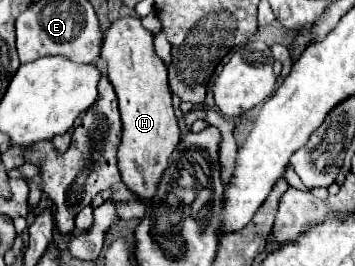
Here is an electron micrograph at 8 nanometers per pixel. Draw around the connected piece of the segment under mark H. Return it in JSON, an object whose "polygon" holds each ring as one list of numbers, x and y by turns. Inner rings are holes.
{"polygon":[[119,17,103,33,101,59,107,63,107,77,119,97,123,119,123,143,119,145,119,171,125,185,139,197,155,195,157,183,167,169,169,157,179,143,179,125,171,107,167,67,157,57,153,33,141,25,139,17]]}

